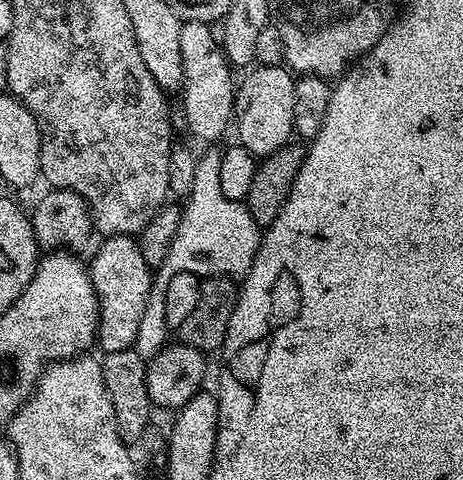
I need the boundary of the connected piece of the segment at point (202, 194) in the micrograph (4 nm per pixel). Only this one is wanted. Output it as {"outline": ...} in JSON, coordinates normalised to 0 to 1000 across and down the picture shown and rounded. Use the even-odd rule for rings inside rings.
{"outline":[[[456,313],[428,331],[413,402],[400,415],[389,458],[404,454],[404,529],[460,529],[473,508],[503,513],[508,521],[542,521],[546,450],[523,419],[508,419],[477,400],[475,315]]]}

